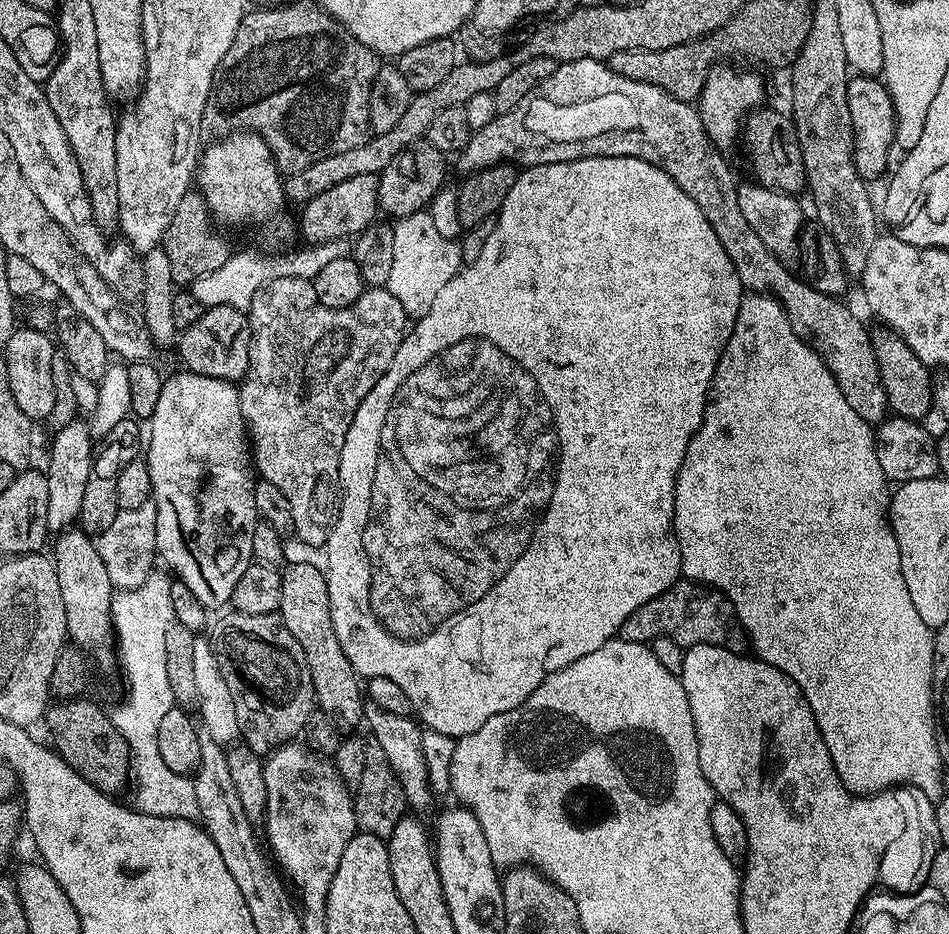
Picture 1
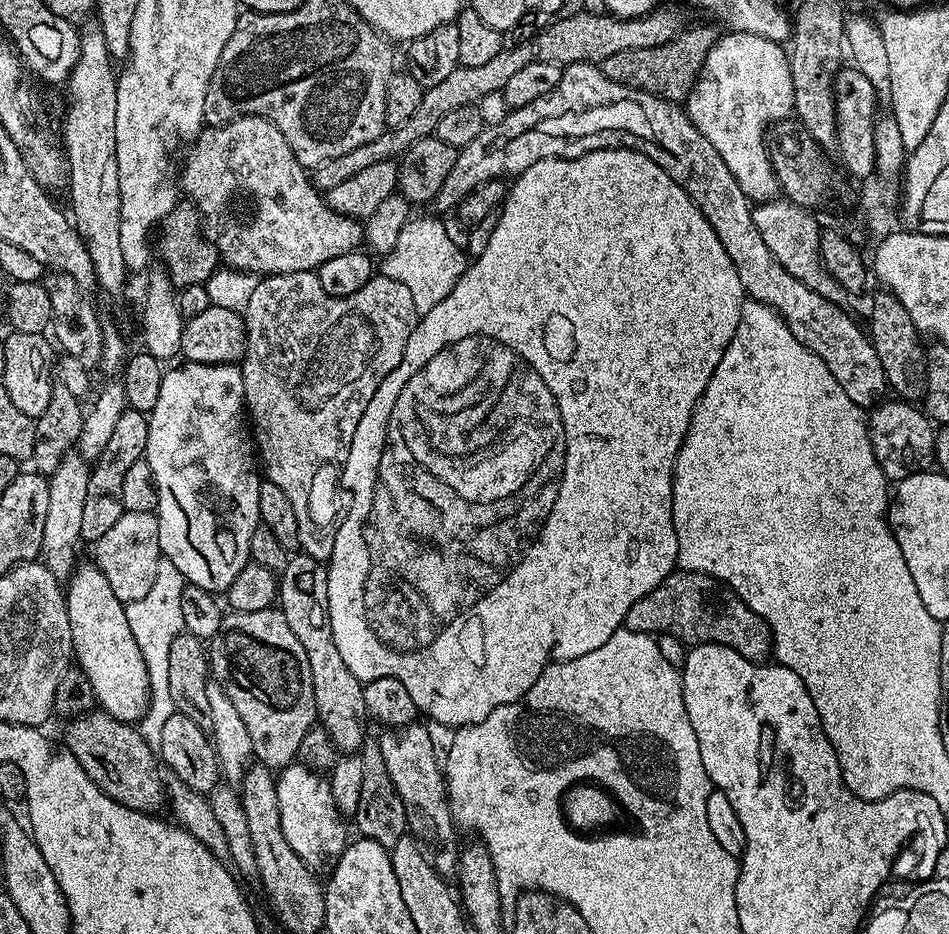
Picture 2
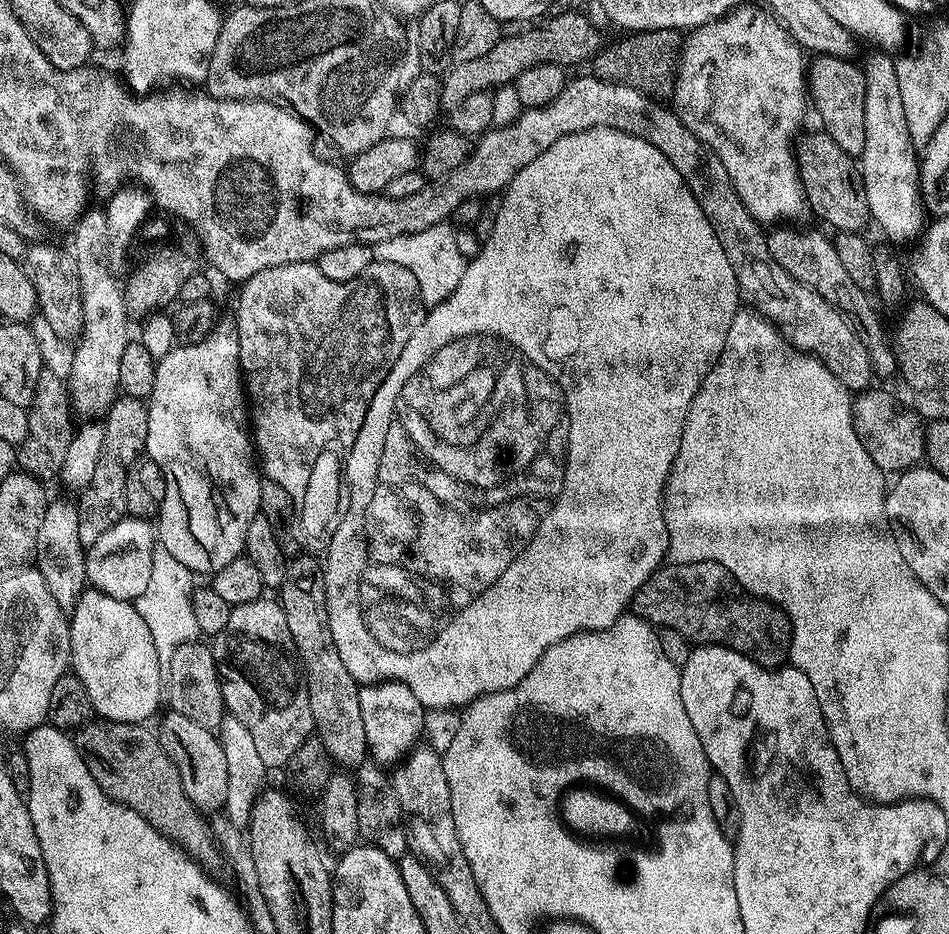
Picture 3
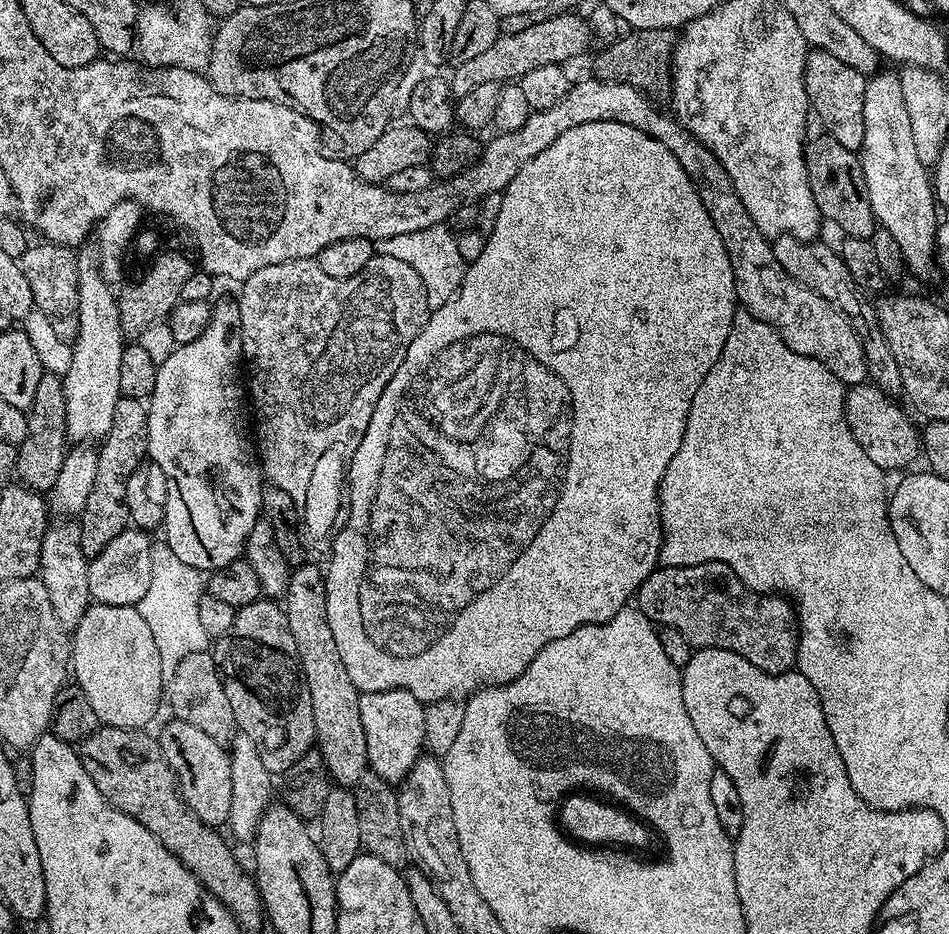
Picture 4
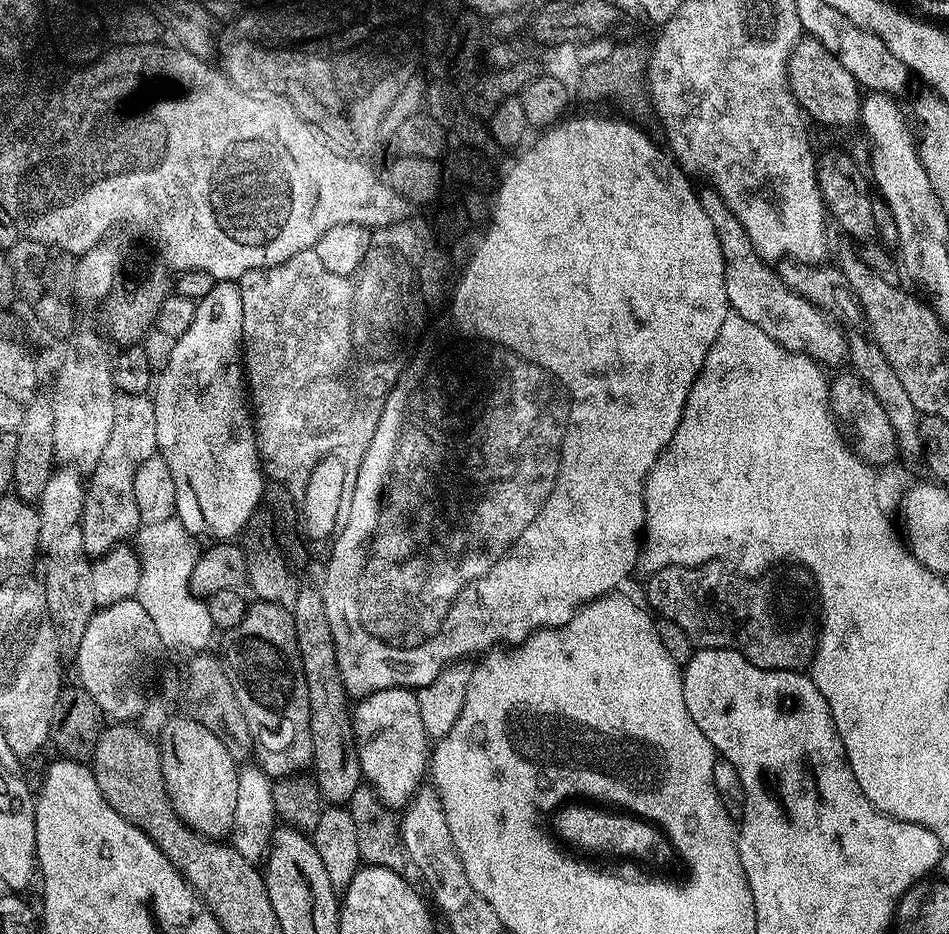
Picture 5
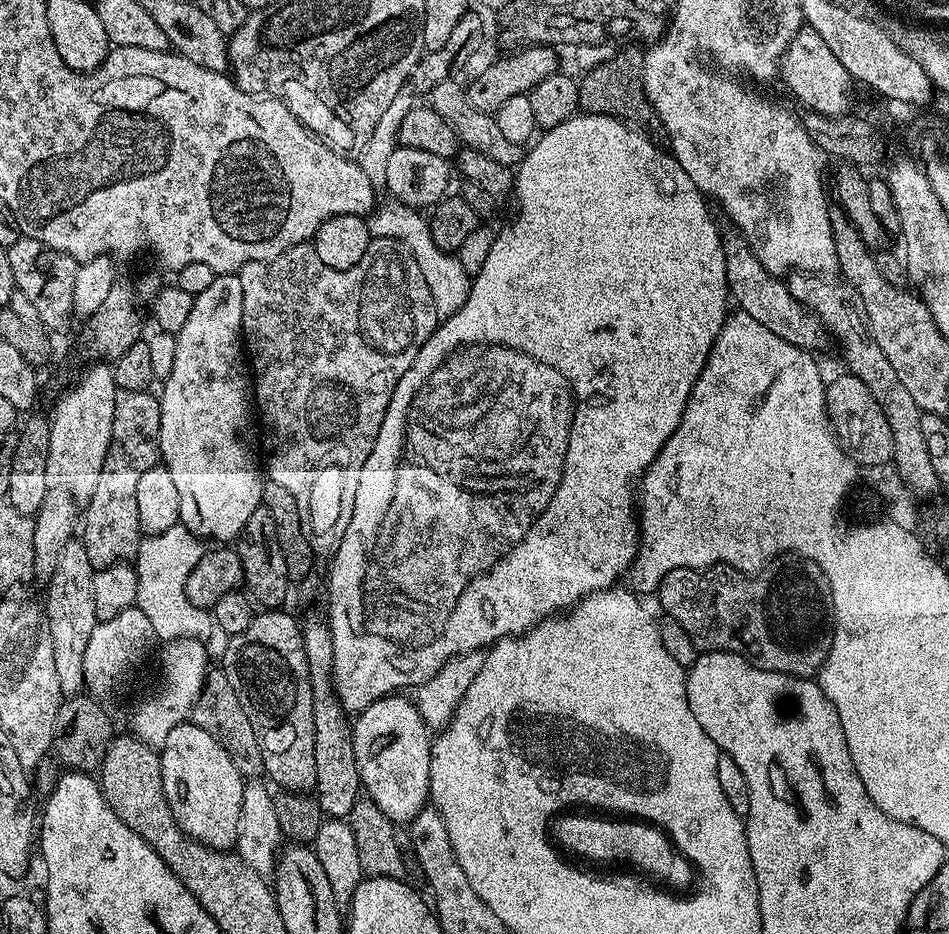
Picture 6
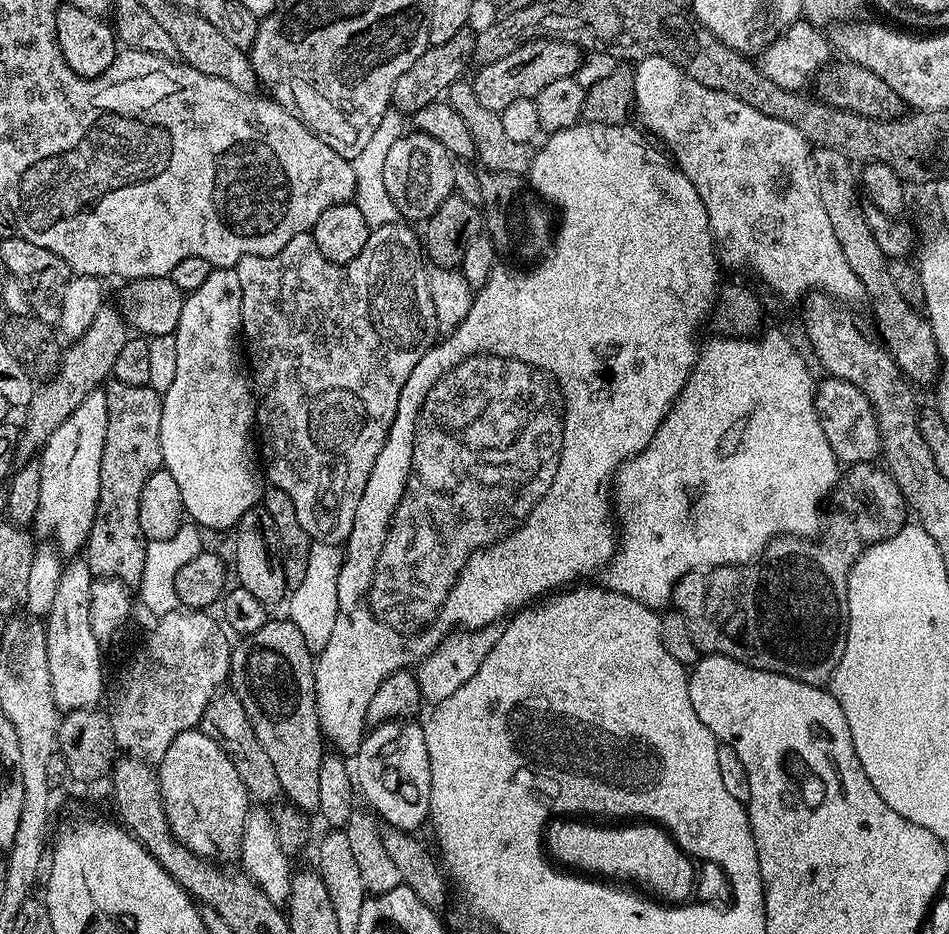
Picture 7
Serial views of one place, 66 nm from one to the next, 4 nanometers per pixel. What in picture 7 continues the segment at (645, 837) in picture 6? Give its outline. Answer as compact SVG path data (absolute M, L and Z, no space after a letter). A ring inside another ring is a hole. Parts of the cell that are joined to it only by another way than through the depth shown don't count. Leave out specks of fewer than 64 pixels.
M580 818L553 819L546 828L547 855L557 865L565 864L568 867L565 869L606 878L693 880L698 874L693 857L683 850L670 853L668 864L664 864L665 829L651 822L628 822L625 828L603 828L600 824L603 823L585 822Z

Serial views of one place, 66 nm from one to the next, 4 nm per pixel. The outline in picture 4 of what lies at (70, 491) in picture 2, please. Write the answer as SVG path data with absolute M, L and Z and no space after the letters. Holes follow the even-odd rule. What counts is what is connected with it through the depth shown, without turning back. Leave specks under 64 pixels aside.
M56 518L49 523L47 530L42 538L42 550L40 551L40 570L38 579L46 586L50 594L50 606L54 606L54 614L58 618L64 631L72 634L79 624L89 605L93 603L90 594L90 578L88 577L89 557L82 554L82 542L80 541L80 526L72 518Z

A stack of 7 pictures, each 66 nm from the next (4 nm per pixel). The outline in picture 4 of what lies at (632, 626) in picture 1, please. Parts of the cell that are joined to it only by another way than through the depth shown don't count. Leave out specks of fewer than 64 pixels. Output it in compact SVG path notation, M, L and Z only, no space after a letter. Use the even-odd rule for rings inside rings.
M706 562L705 564L685 564L682 568L666 568L657 567L648 575L644 581L636 589L634 597L635 607L642 613L647 620L651 620L653 625L663 626L666 628L676 628L678 634L682 634L682 638L686 638L686 642L692 644L693 649L702 648L721 648L722 650L730 650L734 654L742 654L742 658L746 658L746 662L750 662L754 666L758 666L758 670L769 672L770 674L778 674L780 672L791 672L796 668L796 647L800 645L800 630L798 627L798 613L791 603L783 595L780 594L761 594L752 592L736 577L736 572L730 566L726 566L722 562Z

